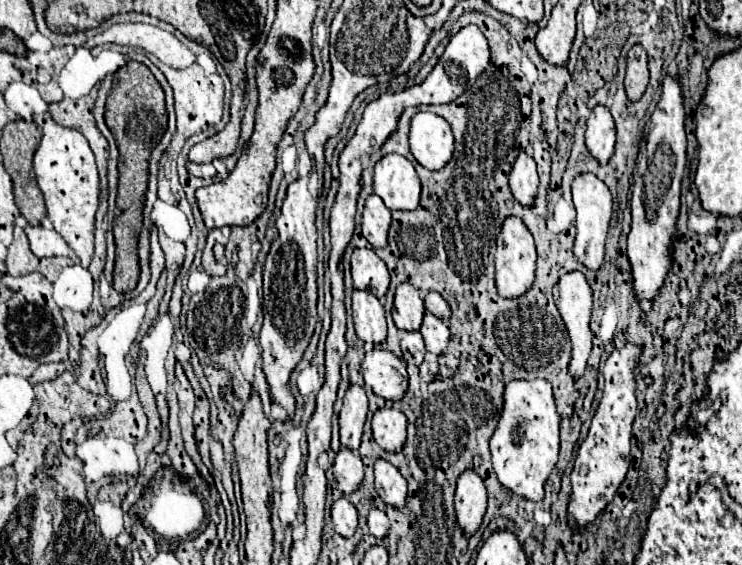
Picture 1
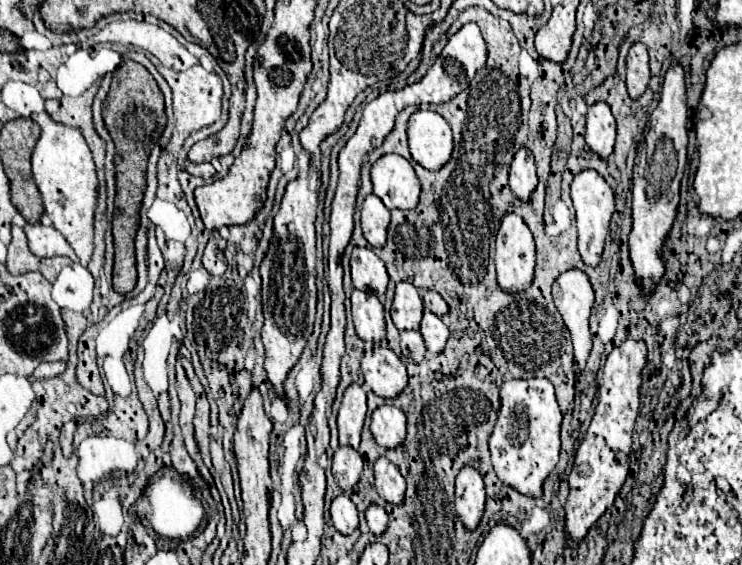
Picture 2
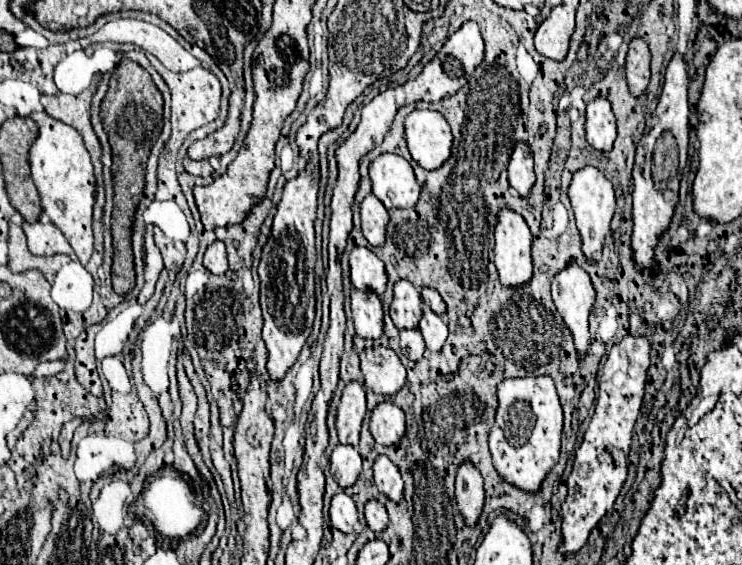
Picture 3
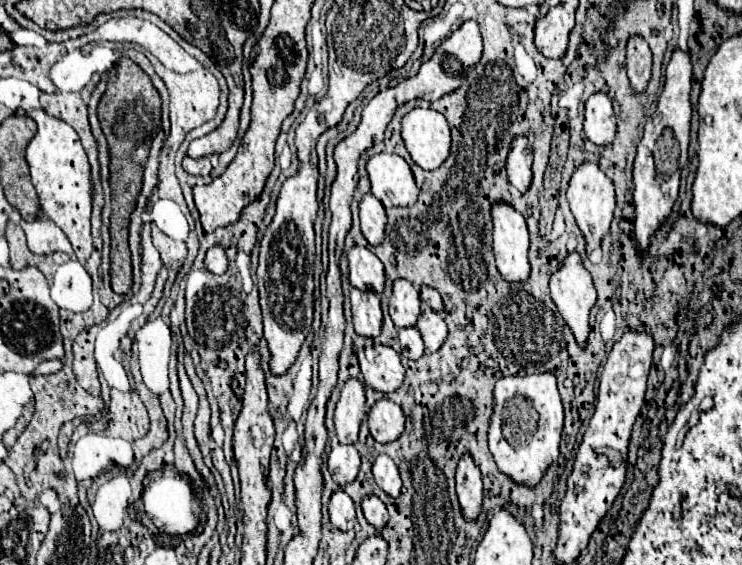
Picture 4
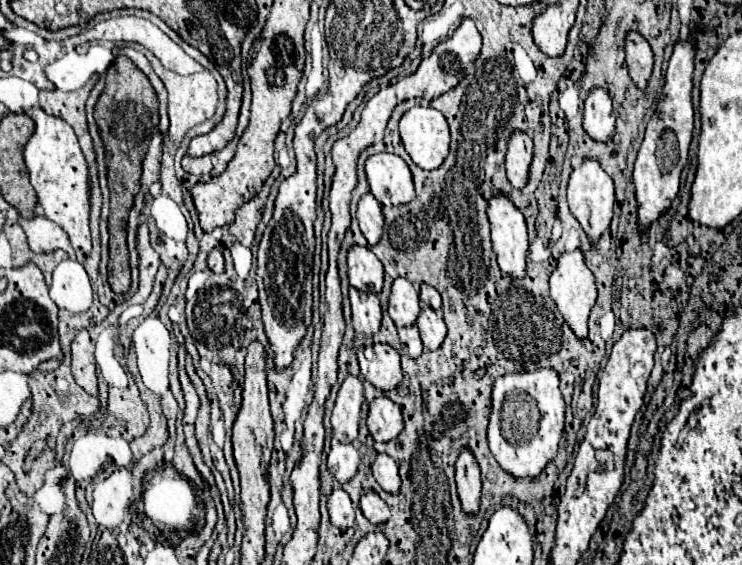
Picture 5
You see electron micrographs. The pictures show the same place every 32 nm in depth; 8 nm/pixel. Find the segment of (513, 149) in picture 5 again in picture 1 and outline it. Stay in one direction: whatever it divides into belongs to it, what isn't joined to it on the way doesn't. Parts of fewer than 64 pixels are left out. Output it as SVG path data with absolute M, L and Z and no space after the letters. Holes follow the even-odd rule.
M524 152L516 158L510 172L510 190L522 206L532 206L538 192L538 172L534 158L528 158Z

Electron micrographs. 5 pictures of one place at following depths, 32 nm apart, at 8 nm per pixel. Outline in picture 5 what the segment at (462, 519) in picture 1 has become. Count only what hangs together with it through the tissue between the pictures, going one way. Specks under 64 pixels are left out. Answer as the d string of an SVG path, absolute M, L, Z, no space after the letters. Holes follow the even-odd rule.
M468 448L462 450L456 462L456 484L458 484L458 496L460 496L462 510L468 516L478 514L482 480L480 480L480 468Z

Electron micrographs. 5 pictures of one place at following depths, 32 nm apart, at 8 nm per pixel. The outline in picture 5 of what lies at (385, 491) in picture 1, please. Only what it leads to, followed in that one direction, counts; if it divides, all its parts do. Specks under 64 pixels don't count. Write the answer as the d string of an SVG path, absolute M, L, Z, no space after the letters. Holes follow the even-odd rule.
M378 454L376 462L372 464L372 474L382 490L396 494L400 490L400 476L398 476L398 464L388 454Z

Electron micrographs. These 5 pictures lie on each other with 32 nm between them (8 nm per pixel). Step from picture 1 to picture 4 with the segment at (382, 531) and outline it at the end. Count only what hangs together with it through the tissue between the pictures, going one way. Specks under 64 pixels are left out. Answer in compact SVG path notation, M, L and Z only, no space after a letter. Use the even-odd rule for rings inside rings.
M370 496L362 502L362 510L364 510L364 516L368 520L370 526L374 526L376 530L382 530L384 524L388 524L388 510L386 506L376 498L376 496Z

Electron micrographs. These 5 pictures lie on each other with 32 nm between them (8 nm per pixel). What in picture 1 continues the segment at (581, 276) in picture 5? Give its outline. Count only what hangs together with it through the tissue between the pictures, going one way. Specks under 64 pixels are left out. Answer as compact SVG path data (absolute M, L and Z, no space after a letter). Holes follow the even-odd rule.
M570 272L560 278L560 282L554 286L554 302L560 310L560 316L564 320L564 326L568 330L570 342L572 342L572 356L568 364L568 372L574 380L578 380L584 374L586 360L592 350L592 332L590 332L590 312L592 312L592 290L584 280L582 272Z

